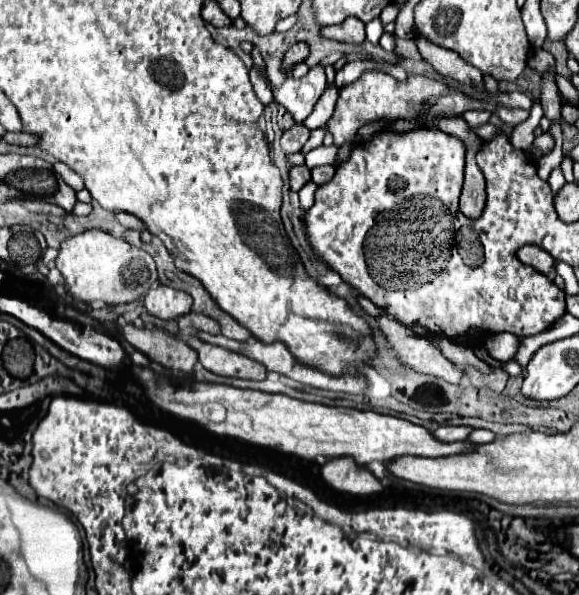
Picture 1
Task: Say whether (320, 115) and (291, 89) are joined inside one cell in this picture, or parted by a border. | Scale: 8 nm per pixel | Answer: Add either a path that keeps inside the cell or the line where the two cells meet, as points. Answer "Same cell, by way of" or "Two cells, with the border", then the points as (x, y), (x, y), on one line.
Two cells, with the border (304, 123), (326, 89), (327, 76), (325, 75), (324, 66)

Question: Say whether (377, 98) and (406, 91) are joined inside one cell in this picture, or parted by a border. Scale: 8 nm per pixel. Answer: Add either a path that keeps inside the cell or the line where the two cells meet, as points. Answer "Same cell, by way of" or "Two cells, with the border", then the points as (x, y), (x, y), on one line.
Same cell, by way of (389, 94)

